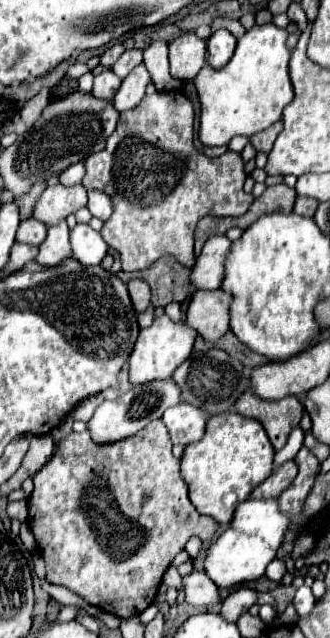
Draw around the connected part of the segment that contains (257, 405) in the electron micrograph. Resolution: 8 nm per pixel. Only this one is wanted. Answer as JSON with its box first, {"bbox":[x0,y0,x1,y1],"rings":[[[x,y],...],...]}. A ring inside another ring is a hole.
{"bbox":[235,388,303,450],"rings":[[[251,388],[245,390],[245,394],[237,400],[235,408],[239,414],[247,418],[255,418],[263,424],[275,450],[281,450],[287,444],[291,430],[299,426],[303,416],[303,404],[295,396],[269,402],[269,400],[257,398],[251,392]]]}

